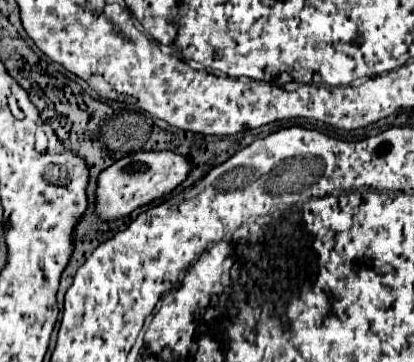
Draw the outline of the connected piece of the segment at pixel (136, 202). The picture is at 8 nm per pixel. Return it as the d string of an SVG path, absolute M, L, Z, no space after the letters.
M139 151L135 155L127 155L113 163L99 175L97 187L97 213L101 219L119 219L135 211L137 207L149 205L151 201L169 195L175 187L179 187L191 171L191 165L185 157L173 151Z

